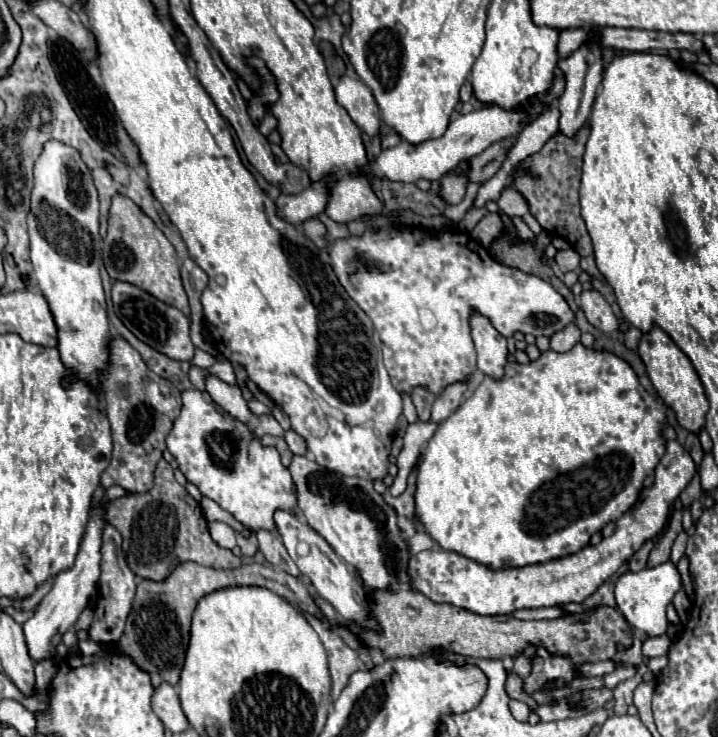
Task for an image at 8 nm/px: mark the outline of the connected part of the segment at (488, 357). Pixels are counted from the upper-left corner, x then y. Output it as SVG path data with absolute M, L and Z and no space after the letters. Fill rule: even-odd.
M472 311L470 315L470 333L478 353L478 369L484 375L500 379L500 375L504 373L506 357L508 357L506 337L502 337L492 327L490 319L486 319L478 311Z

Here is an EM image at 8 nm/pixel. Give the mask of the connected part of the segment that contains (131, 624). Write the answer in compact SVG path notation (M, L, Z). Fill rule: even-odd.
M184 561L184 563L178 563L176 569L164 581L138 579L136 597L134 597L134 603L132 603L132 611L128 613L124 635L118 641L120 653L128 655L142 671L146 671L146 673L158 673L166 683L176 685L178 679L180 679L180 671L182 671L182 665L184 665L184 655L186 655L186 649L188 649L190 621L192 621L192 613L194 613L196 603L204 595L208 595L208 593L212 593L216 589L236 587L236 585L258 585L258 587L266 587L266 589L278 593L280 597L288 599L300 611L312 611L314 615L320 615L320 619L324 619L322 613L318 611L316 603L310 599L310 585L308 585L308 579L304 579L304 577L292 577L292 575L280 571L280 569L272 569L272 567L266 567L266 565L260 565L260 563L248 563L248 565L240 565L236 569L222 569L222 571L218 571L218 569L204 567L204 565L198 565L198 563L192 563L192 561Z

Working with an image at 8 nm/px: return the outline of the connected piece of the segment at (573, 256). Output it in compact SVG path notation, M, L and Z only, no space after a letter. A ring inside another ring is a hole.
M570 247L570 249L566 249L566 251L558 251L556 261L558 261L560 271L566 273L566 271L574 271L574 269L578 267L578 263L580 263L580 255L578 255L576 249Z

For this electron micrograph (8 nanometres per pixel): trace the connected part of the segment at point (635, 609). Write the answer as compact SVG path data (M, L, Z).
M666 561L654 569L642 569L638 573L632 573L632 571L622 573L614 585L614 595L616 595L620 613L626 617L630 625L638 631L644 631L650 637L656 637L666 633L666 627L668 627L666 605L680 591L680 587L682 587L682 579L676 565L672 561Z

